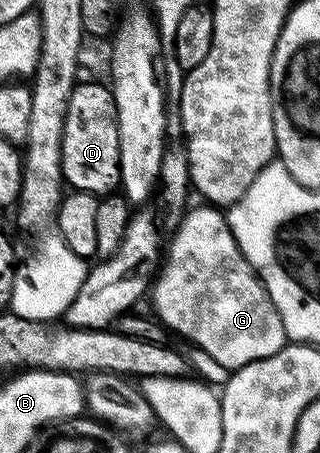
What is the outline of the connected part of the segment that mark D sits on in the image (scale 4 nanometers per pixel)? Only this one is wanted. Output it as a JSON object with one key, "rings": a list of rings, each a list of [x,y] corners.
{"rings":[[[77,82],[66,109],[60,142],[64,182],[71,190],[88,191],[97,197],[111,196],[121,186],[119,123],[111,90],[100,83]]]}

